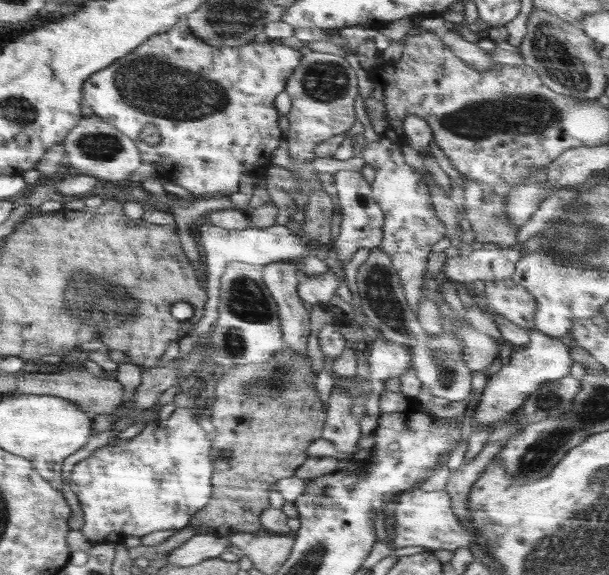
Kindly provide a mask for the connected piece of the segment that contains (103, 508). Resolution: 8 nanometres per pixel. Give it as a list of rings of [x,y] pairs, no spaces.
[[[177,406],[168,419],[152,420],[138,436],[114,446],[112,440],[74,465],[69,472],[69,484],[84,512],[84,525],[80,531],[91,544],[114,542],[120,545],[128,536],[142,538],[158,531],[178,531],[188,526],[194,514],[208,504],[214,470],[210,458],[212,442],[198,423],[200,415],[201,411],[196,407],[189,409]]]

